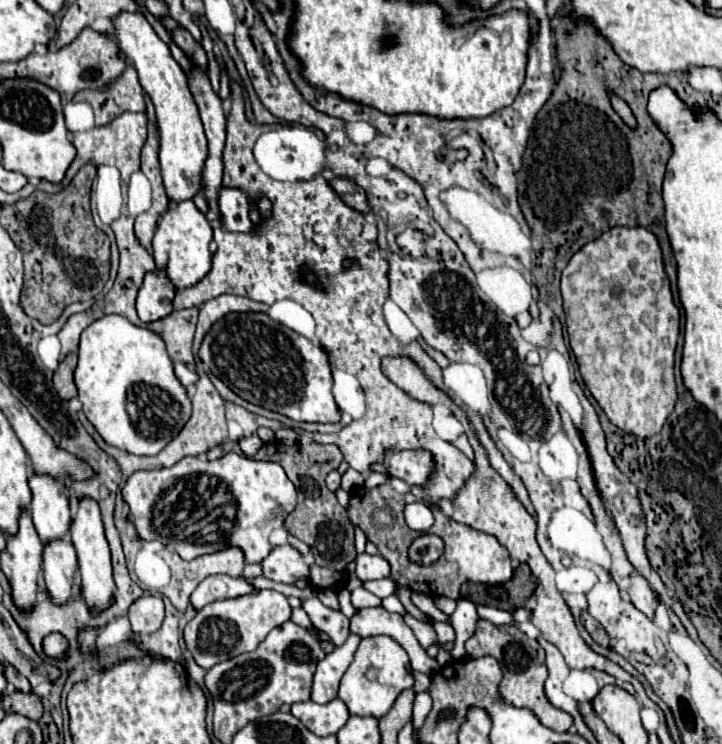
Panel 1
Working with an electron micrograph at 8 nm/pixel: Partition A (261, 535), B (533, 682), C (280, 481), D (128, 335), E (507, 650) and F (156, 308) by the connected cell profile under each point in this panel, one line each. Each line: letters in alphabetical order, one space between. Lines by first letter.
A C
B E
D
F

